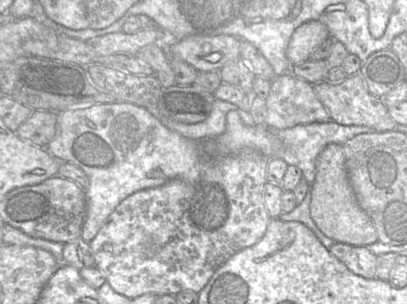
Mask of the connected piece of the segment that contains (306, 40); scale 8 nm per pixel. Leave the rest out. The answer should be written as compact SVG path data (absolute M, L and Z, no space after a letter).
M308 21L300 25L290 39L287 48L288 60L292 65L309 60L312 51L327 38L328 29L319 21Z

